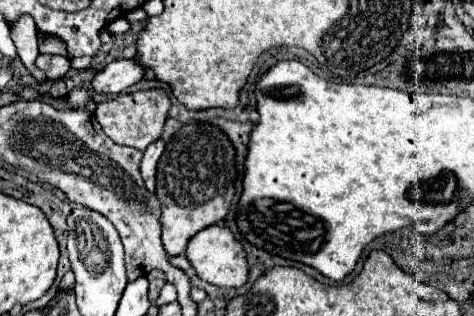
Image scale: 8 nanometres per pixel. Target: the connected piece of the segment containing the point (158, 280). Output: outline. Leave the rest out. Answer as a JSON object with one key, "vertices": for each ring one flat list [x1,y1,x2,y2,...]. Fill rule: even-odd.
{"vertices":[[151,271,151,273,147,273,147,279,149,279,149,297,159,297,159,291,161,291,161,287,167,283,167,279,165,279,165,275,161,273,161,271]]}

